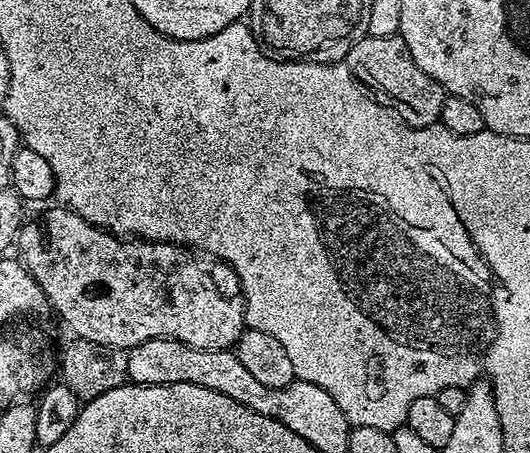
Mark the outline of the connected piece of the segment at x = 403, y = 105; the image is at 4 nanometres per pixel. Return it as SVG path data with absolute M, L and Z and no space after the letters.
M397 33L390 37L365 35L350 49L346 62L352 76L363 87L368 88L372 98L377 99L393 115L398 116L401 123L409 127L429 127L439 120L446 92L438 85L438 81L434 81L426 73L422 73L422 69L418 69L418 63L414 61L414 57L410 57L410 49L406 49L406 41L400 34Z

